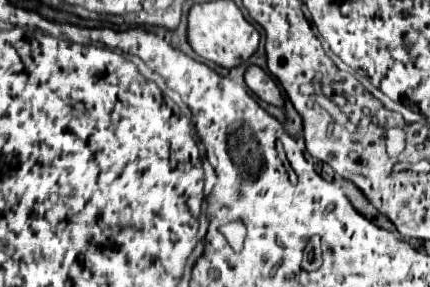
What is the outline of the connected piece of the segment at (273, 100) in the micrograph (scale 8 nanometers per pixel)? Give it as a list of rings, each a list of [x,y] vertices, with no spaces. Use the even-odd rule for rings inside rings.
[[[249,65],[247,73],[245,73],[245,83],[247,87],[259,97],[263,99],[265,103],[269,105],[275,105],[275,107],[283,107],[285,105],[285,99],[277,87],[277,83],[273,81],[273,77],[269,73],[265,73],[263,69],[255,67],[255,65]]]

